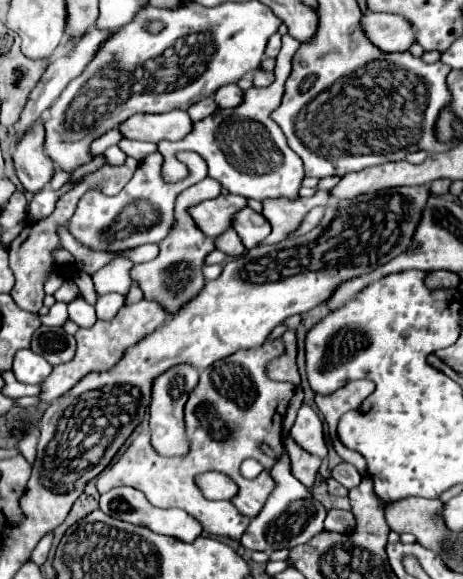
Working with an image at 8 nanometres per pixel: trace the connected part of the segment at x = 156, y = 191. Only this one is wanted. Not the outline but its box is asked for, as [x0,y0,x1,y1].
[67,152,207,252]

